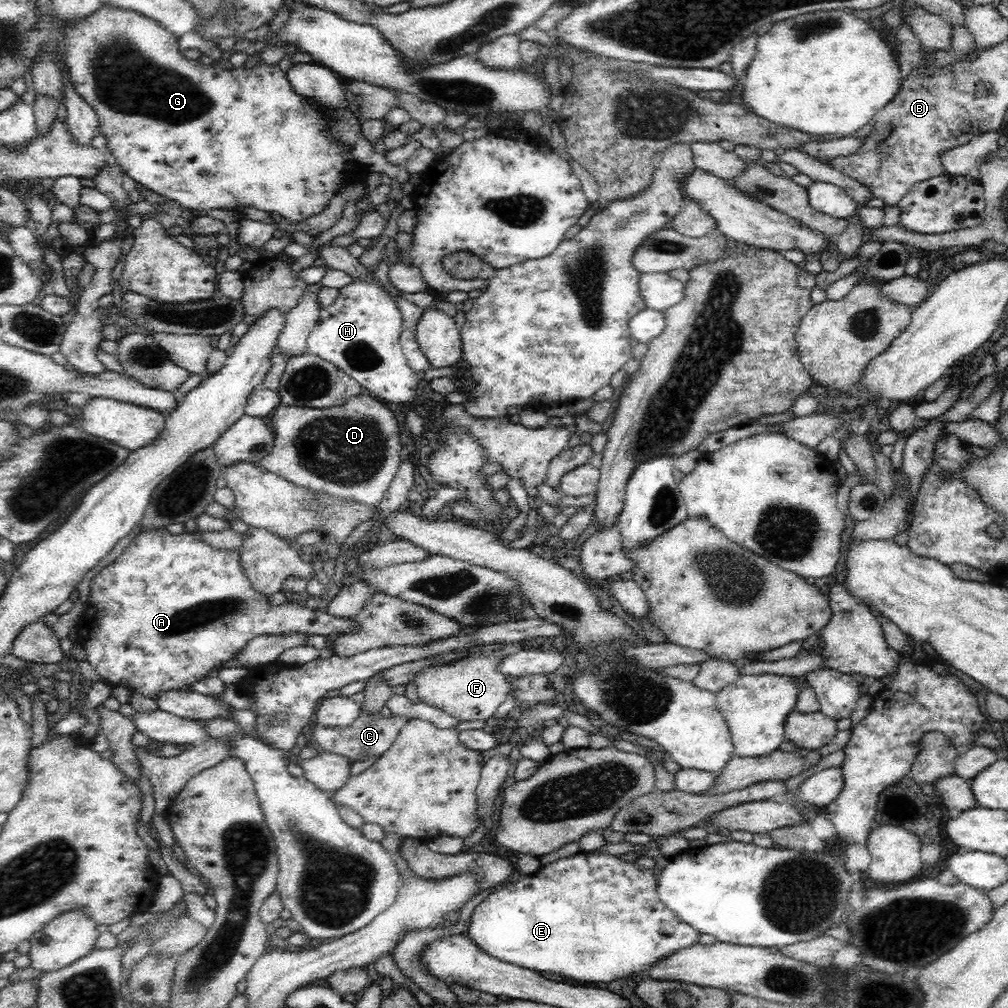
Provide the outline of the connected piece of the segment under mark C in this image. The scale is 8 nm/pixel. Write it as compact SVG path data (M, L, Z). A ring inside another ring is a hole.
M360 706L359 716L349 726L338 728L316 725L310 743L320 751L340 754L352 766L357 762L365 762L374 757L380 758L380 756L386 754L396 744L396 737L398 737L398 734L402 734L402 728L406 724L410 724L411 720L404 716L392 714L388 718L381 714L368 715L363 706Z

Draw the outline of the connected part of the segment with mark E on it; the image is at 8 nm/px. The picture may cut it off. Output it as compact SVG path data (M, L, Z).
M578 853L572 857L560 859L550 866L540 868L535 873L526 875L523 880L517 879L506 887L492 891L474 907L464 934L490 956L509 962L511 965L521 966L523 969L535 970L537 973L554 972L554 974L562 974L562 976L582 980L582 982L620 980L620 978L626 978L630 974L640 974L642 970L648 970L658 958L666 958L666 954L672 954L674 950L686 948L686 946L695 944L698 940L699 932L682 922L658 899L656 882L658 882L658 875L656 876L652 869L638 869L633 862L622 862L617 856L608 856L608 854L586 853L581 855Z

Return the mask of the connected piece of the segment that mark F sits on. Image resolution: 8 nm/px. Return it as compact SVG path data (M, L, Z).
M508 643L503 649L490 655L480 655L465 661L454 661L445 665L434 665L419 672L414 678L418 699L430 706L443 710L460 720L487 720L491 718L498 706L506 700L509 691L508 680L498 673L496 664L508 654L520 650L520 643Z

